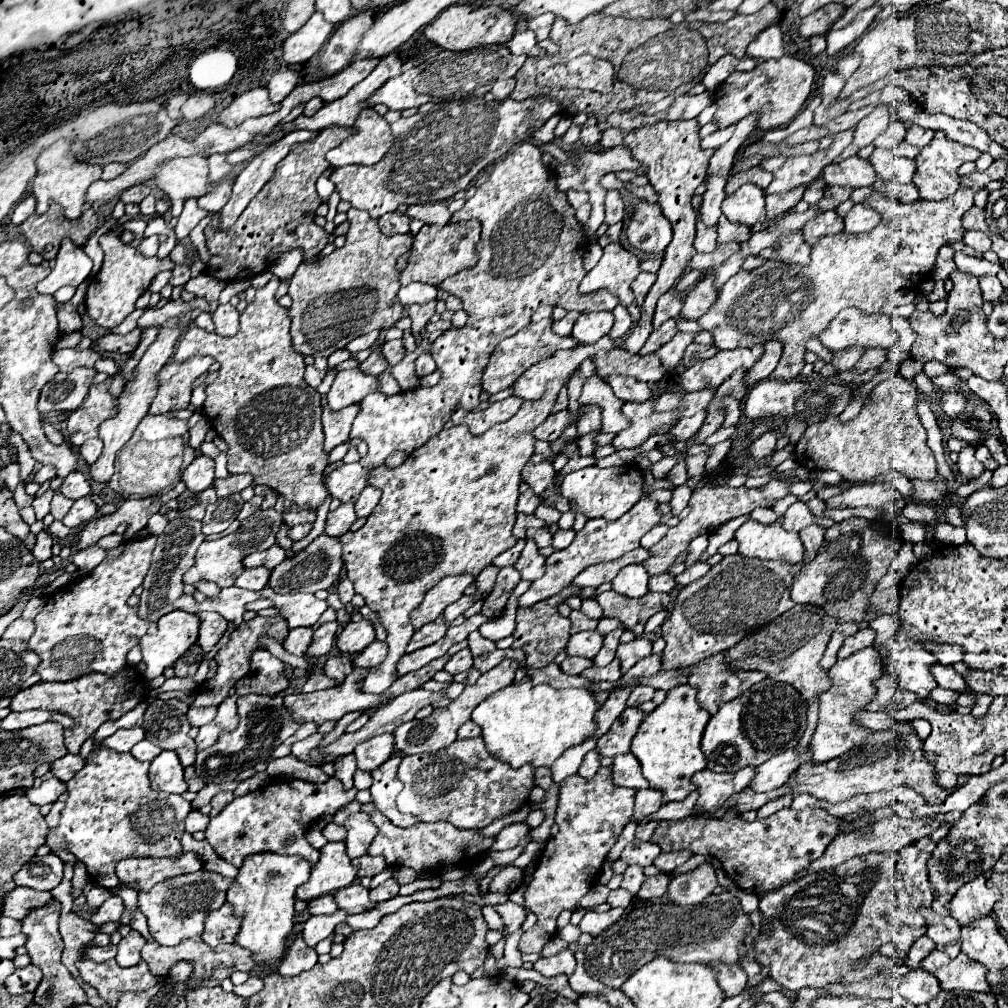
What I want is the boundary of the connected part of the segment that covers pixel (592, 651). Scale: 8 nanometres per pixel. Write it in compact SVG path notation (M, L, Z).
M594 630L594 632L580 632L580 634L572 634L566 646L566 654L568 656L582 656L582 658L594 658L598 654L598 650L602 648L602 636Z

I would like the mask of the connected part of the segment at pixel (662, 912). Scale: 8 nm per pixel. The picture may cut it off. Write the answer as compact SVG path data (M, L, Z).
M722 892L720 896L712 894L710 898L702 900L700 904L692 904L692 906L678 906L678 904L664 904L664 902L654 902L654 904L638 906L638 908L634 906L632 910L626 910L618 922L606 928L606 932L598 934L590 946L586 946L584 966L586 966L586 972L594 980L602 982L608 988L620 988L628 980L630 974L634 974L638 968L642 968L644 964L648 964L650 960L658 956L666 956L668 960L674 960L674 962L708 964L712 960L720 960L726 964L736 964L740 960L738 944L746 938L748 930L750 930L748 916L742 912L738 898L730 892Z

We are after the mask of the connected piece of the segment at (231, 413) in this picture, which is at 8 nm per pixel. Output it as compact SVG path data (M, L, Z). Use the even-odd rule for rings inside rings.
M272 278L264 288L256 292L256 300L240 316L240 328L236 336L222 338L214 332L190 326L180 338L172 362L184 362L192 356L212 356L218 360L220 376L214 384L206 388L206 404L202 414L206 416L212 430L228 444L228 470L230 474L252 474L256 484L264 484L284 496L284 510L290 512L294 504L308 506L316 512L328 498L328 490L322 482L324 470L328 466L328 454L324 452L322 436L322 404L316 388L304 382L304 356L292 348L290 340L290 314L282 308L274 294L278 288L278 278Z

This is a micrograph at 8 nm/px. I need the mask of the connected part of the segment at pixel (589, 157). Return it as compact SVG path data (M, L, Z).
M618 146L612 150L570 150L568 152L570 158L574 158L574 166L576 166L576 174L566 176L566 178L558 178L558 188L568 192L568 190L584 190L590 194L590 204L592 204L592 218L584 224L584 234L588 236L588 240L594 238L594 232L598 230L598 226L604 222L604 198L606 192L600 186L600 178L608 172L618 172L618 170L636 170L640 168L640 164L630 156L630 150L626 146Z

